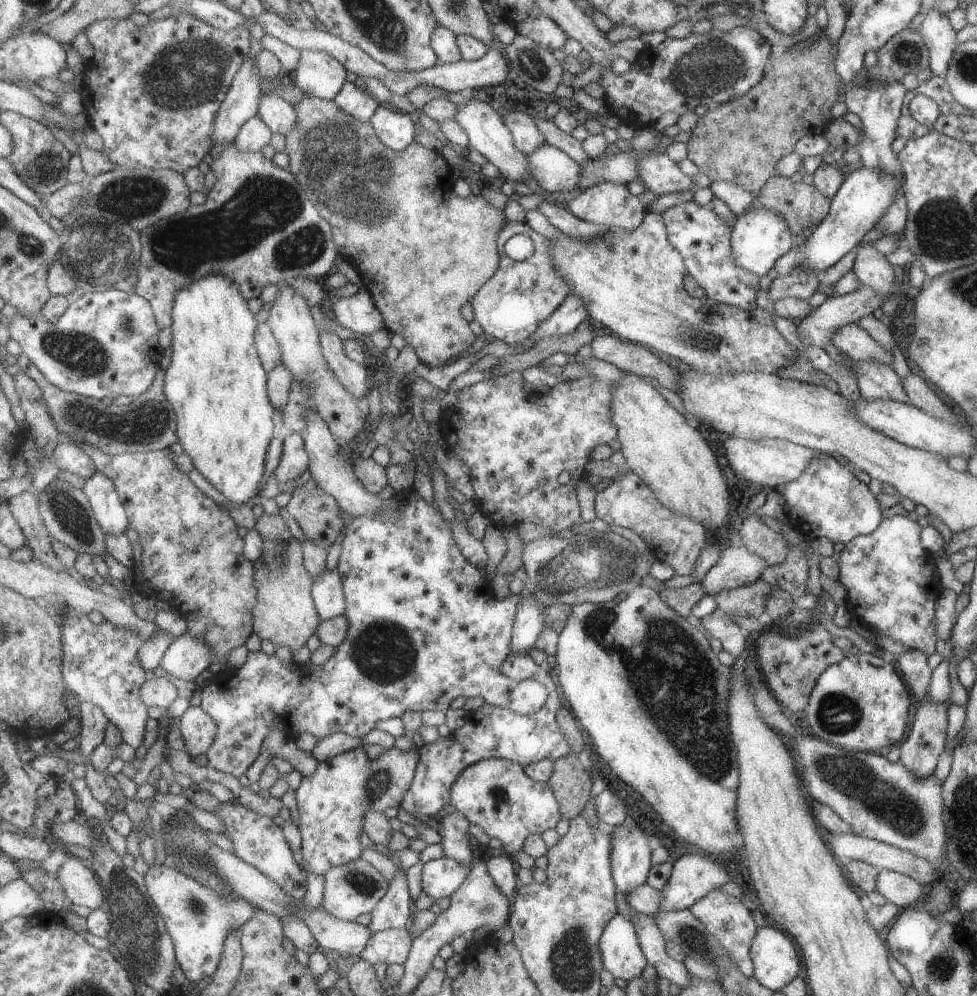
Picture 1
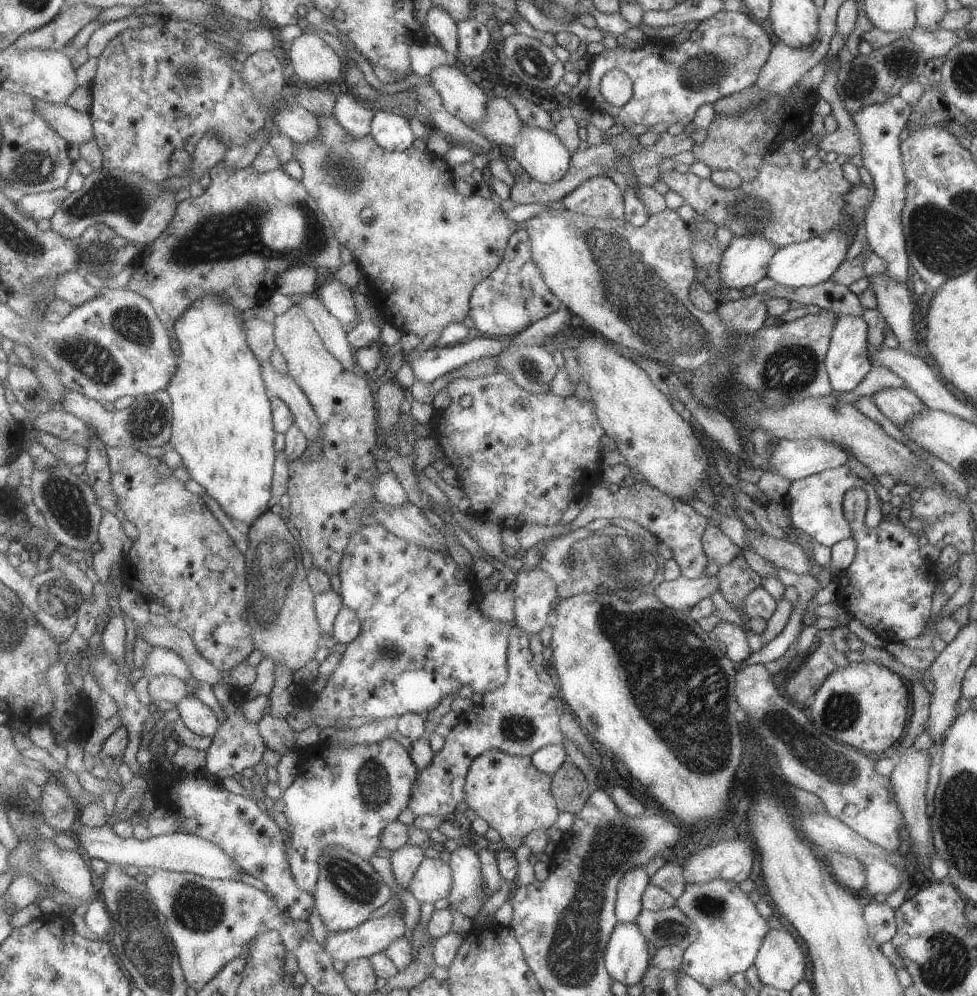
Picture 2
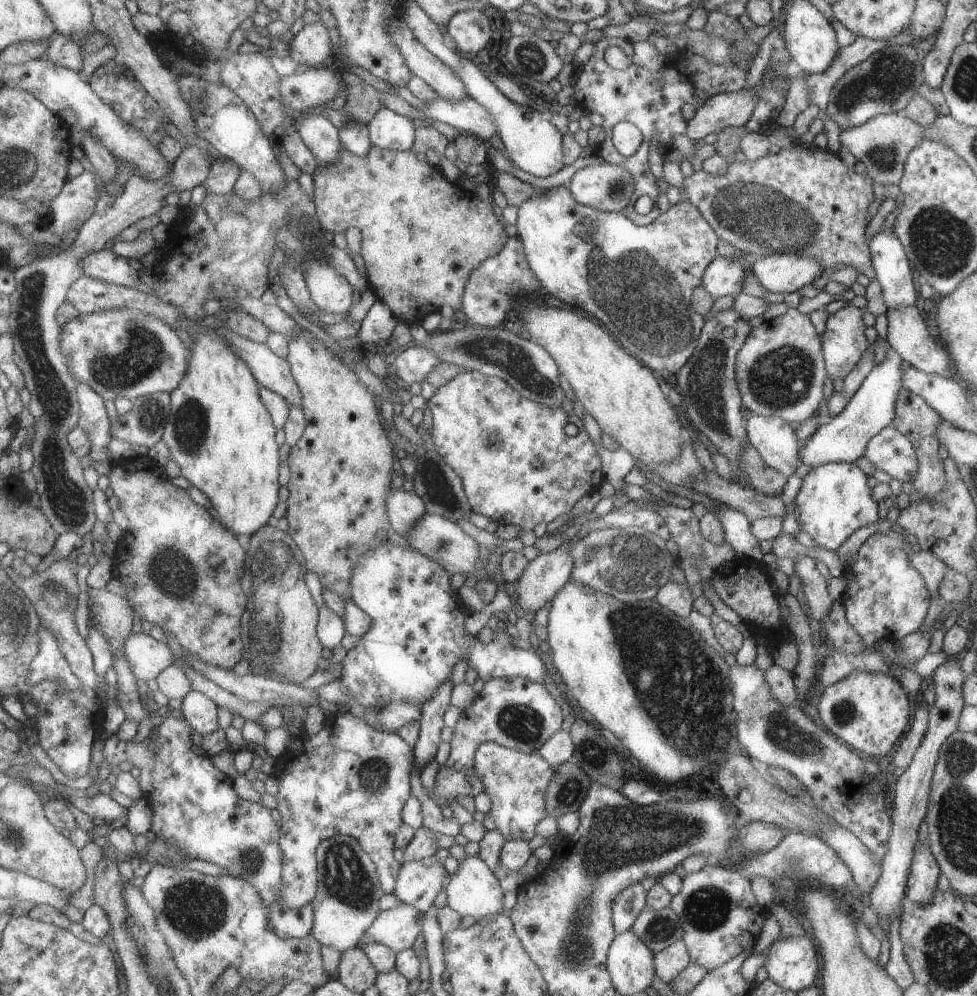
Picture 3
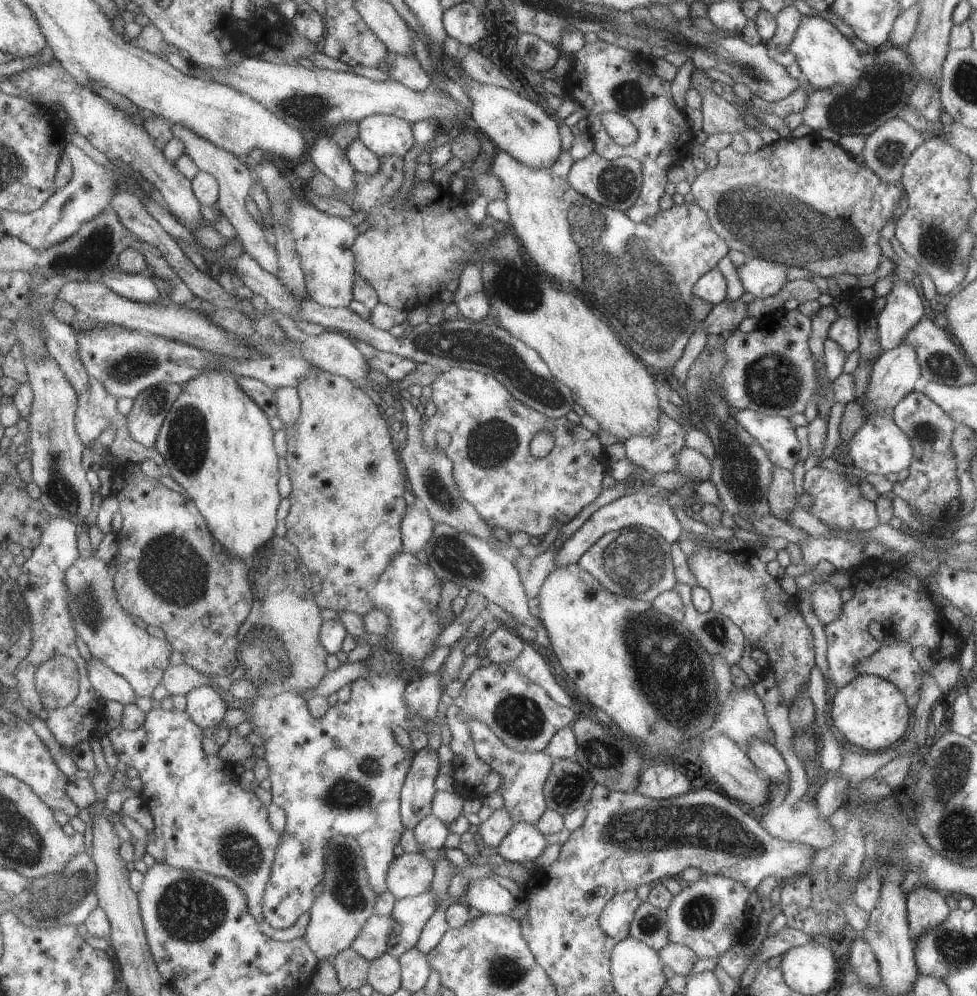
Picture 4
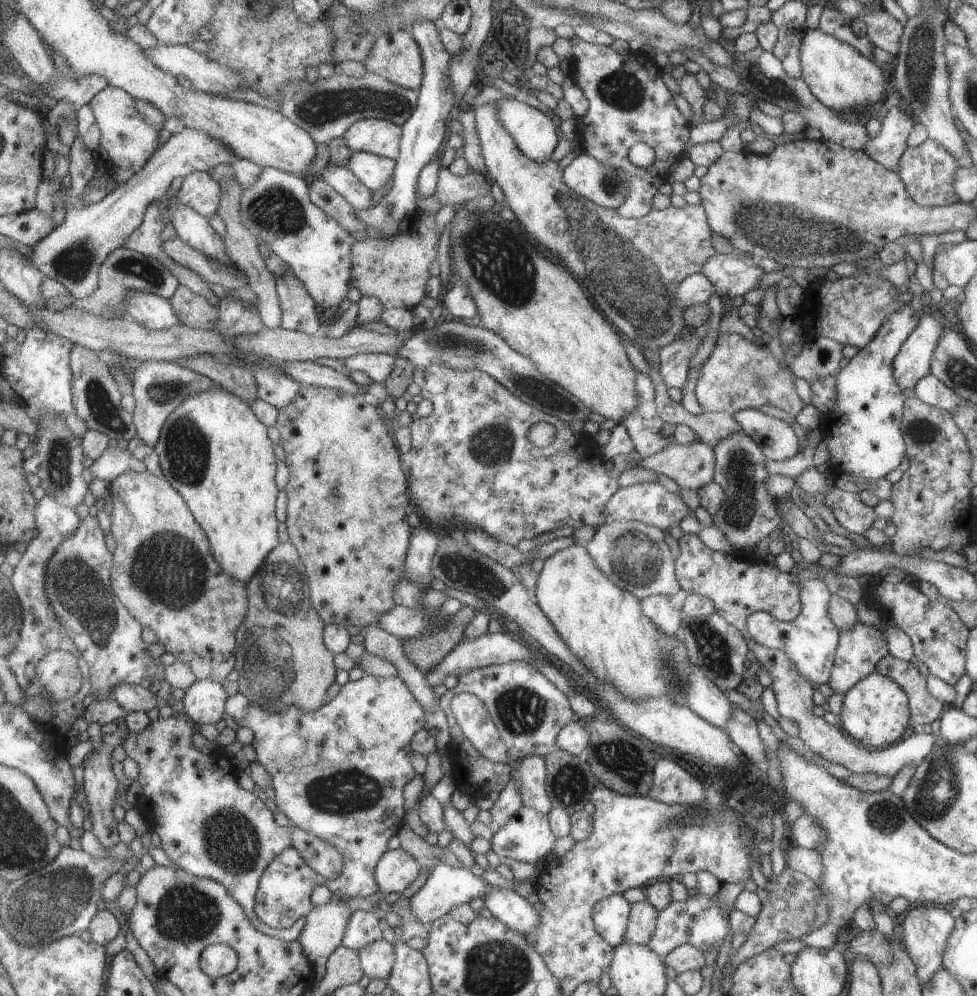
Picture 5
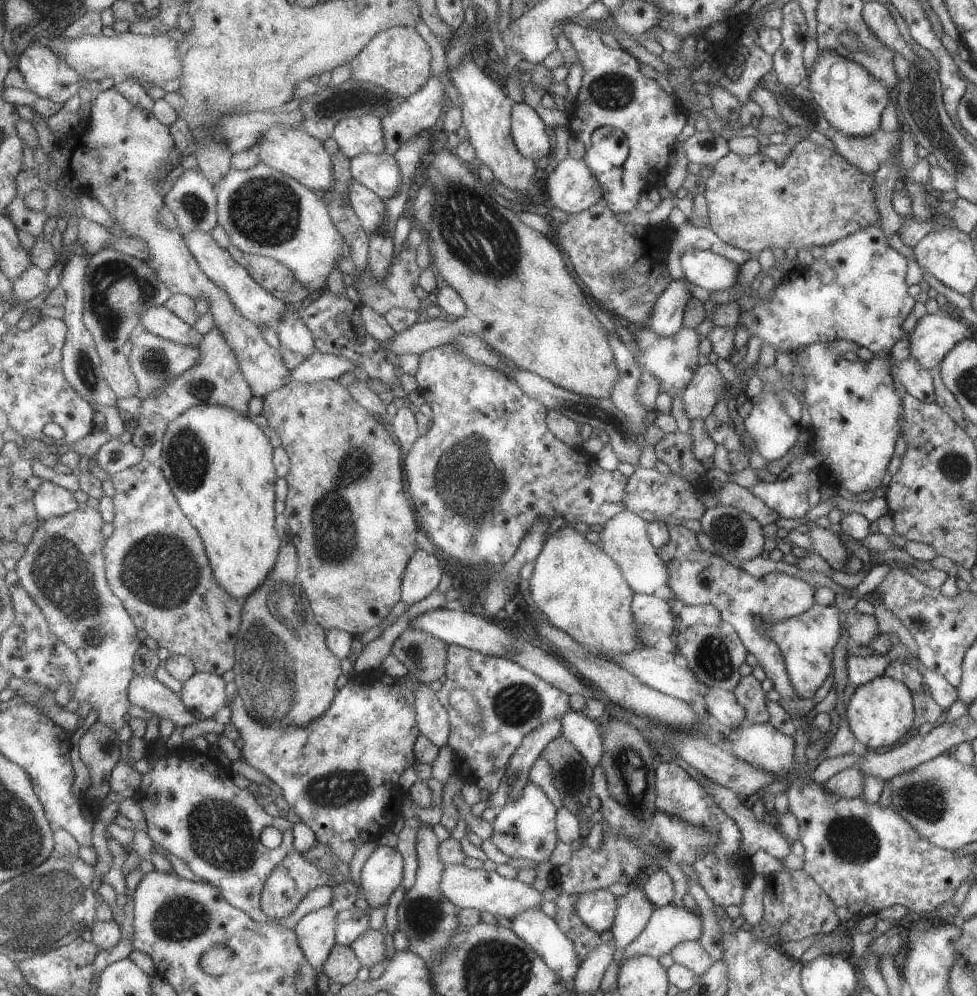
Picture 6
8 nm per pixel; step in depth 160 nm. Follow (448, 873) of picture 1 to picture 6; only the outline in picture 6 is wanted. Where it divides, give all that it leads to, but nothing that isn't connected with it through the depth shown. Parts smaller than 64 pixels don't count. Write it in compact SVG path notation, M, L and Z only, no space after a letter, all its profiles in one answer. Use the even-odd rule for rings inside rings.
M379 846L375 849L360 874L361 897L366 904L373 908L386 905L401 886L404 870L404 856L397 847Z

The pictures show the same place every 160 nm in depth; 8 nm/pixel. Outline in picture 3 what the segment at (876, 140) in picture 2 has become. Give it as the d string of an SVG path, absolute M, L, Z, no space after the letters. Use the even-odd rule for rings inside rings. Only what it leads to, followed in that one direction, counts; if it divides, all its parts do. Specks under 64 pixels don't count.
M882 224L868 240L868 249L887 309L913 305L919 296L915 295L911 266L897 235Z

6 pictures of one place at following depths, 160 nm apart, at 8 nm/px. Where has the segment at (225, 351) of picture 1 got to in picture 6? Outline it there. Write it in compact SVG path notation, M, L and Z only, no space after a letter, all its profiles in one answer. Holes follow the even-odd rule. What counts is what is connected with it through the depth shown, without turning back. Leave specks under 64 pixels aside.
M205 403L191 407L178 419L169 421L165 431L159 467L172 486L181 508L203 536L219 584L241 601L245 601L271 575L283 546L275 526L275 482L278 477L273 464L273 450L275 446L263 432L263 427L257 426L250 415L228 406Z

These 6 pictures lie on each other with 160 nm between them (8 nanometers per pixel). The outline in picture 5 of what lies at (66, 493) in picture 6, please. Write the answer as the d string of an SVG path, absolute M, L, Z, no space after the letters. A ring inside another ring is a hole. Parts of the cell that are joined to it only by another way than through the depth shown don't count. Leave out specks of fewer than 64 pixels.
M45 495L39 501L36 508L36 517L39 536L29 543L28 549L23 553L11 577L13 586L16 588L24 608L24 627L21 631L21 640L17 645L17 650L13 651L7 658L7 665L27 697L35 696L50 700L46 690L40 684L39 677L36 675L36 670L41 660L51 651L57 650L72 652L78 658L82 673L84 674L85 687L67 702L55 704L55 716L49 722L49 724L57 728L57 732L64 736L66 732L71 730L73 722L77 718L81 718L85 714L85 710L87 710L83 702L92 693L92 676L90 674L90 664L86 661L79 647L67 634L60 616L57 616L57 613L52 608L52 602L47 592L46 576L48 575L49 563L54 553L59 550L65 539L73 536L78 531L82 521L75 509L59 504L57 500L49 495Z

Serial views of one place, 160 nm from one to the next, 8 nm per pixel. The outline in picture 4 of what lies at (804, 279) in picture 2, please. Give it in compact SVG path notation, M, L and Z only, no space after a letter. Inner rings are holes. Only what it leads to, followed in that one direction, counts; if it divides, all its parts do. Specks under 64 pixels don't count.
M750 257L744 258L743 264L737 266L736 273L744 292L749 292L757 298L767 298L777 295L782 286L789 281L787 267L781 263Z

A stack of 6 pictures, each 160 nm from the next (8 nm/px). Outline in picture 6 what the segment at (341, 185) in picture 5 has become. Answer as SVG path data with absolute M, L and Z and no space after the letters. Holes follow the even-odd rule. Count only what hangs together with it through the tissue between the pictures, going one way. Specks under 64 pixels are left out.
M355 178L350 182L348 200L357 211L365 230L371 234L377 230L386 217L384 200L368 186Z

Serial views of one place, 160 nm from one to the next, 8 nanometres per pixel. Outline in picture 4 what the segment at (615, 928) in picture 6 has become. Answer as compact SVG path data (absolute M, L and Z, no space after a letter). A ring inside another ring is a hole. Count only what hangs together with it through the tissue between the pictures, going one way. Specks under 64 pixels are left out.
M647 901L636 908L628 934L635 940L658 951L668 942L666 911L651 906Z

